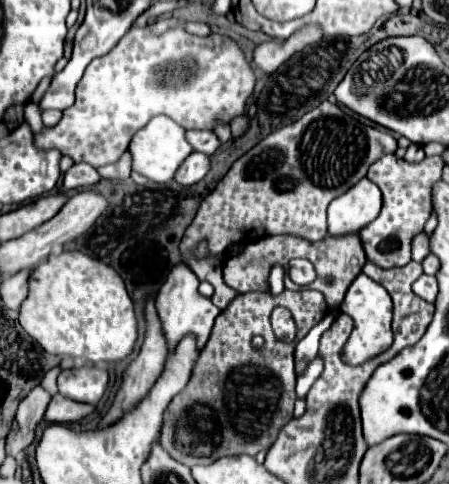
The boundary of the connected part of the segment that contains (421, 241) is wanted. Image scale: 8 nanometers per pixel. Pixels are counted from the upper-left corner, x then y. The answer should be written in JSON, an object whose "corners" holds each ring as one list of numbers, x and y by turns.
{"corners":[[422,232,422,234,418,234,418,236,414,238,414,244,412,244,412,260,422,262,428,254,430,254,430,250,428,250,428,238,426,238,426,234]]}

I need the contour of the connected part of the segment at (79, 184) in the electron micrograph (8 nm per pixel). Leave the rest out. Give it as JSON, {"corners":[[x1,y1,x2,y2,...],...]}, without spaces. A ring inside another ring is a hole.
{"corners":[[78,162,64,174,64,192,74,190,74,188,90,188,98,180,100,180,100,174,96,172,94,166,86,162]]}

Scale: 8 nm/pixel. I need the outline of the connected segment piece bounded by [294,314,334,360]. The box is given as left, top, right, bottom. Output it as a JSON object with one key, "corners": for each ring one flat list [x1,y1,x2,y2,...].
{"corners":[[326,314,298,344,296,344,296,352,294,352,294,358,312,358,318,350,318,340,320,336,328,330,328,326,332,326,334,322,334,314]]}

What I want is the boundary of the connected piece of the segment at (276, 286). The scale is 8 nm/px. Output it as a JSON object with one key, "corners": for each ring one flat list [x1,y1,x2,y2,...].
{"corners":[[274,264,272,270,276,270,276,272,270,274,270,290,272,290,274,294,280,294,280,292,284,290,284,272,278,272,278,270,282,270,282,266]]}

